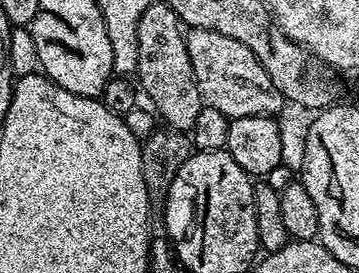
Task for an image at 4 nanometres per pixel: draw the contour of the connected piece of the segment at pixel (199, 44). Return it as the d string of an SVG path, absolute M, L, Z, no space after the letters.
M195 29L186 33L185 43L204 105L219 108L219 112L231 120L243 116L280 115L281 105L286 105L287 100L279 88L271 84L271 76L267 76L263 64L259 64L255 52L251 52L247 44L239 44L239 40L231 40L231 36L223 36L220 32Z

